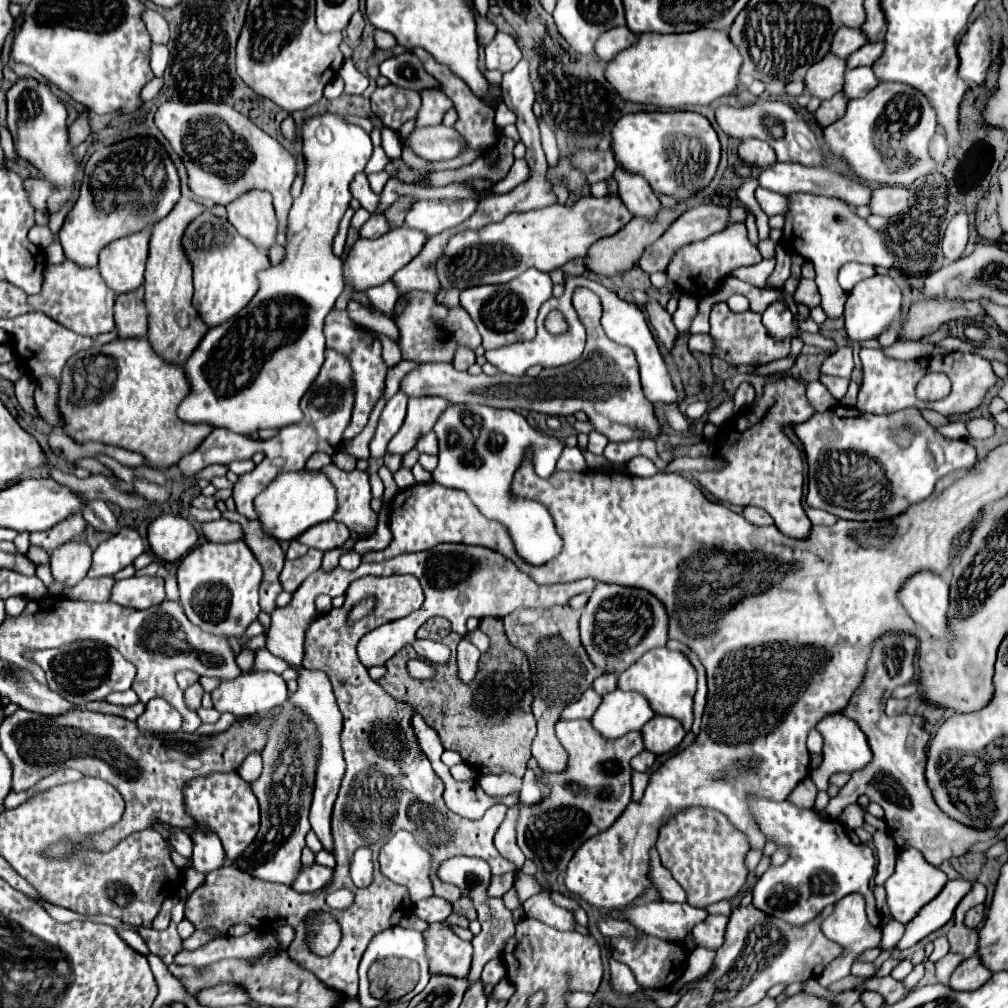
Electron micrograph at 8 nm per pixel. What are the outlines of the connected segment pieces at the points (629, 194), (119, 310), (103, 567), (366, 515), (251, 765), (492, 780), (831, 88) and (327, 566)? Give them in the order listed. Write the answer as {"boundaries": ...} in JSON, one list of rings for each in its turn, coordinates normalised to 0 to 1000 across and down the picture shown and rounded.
{"boundaries":[[[[612,165],[608,177],[614,183],[614,196],[622,202],[628,214],[642,214],[642,216],[650,214],[650,210],[656,206],[656,200],[638,175]]],[[[139,284],[132,290],[116,294],[114,300],[114,321],[118,327],[118,333],[146,333],[147,317],[146,306],[144,306],[143,284]]],[[[120,524],[116,532],[100,538],[92,548],[92,558],[86,567],[86,573],[96,571],[112,571],[124,562],[128,562],[140,548],[144,546],[144,538],[138,528],[132,524]]],[[[332,460],[320,464],[324,474],[330,476],[336,488],[336,508],[332,516],[340,518],[346,526],[356,528],[356,531],[366,532],[372,526],[372,508],[368,506],[368,482],[366,470],[358,466],[342,468]]],[[[247,750],[241,758],[241,762],[237,762],[237,770],[245,776],[253,776],[259,770],[261,758],[259,758],[259,750]]],[[[507,766],[496,769],[478,769],[475,772],[475,778],[485,790],[501,790],[507,786],[515,786],[519,780],[519,772],[512,772],[506,768]]],[[[826,52],[820,54],[814,62],[803,67],[799,75],[801,91],[814,99],[822,99],[826,93],[836,89],[838,71],[840,71],[840,60],[828,56]]],[[[336,544],[336,546],[328,546],[328,548],[324,548],[322,552],[320,552],[320,565],[322,567],[328,567],[332,562],[334,562],[334,556],[336,556],[336,552],[338,550],[342,550],[342,544]]]]}

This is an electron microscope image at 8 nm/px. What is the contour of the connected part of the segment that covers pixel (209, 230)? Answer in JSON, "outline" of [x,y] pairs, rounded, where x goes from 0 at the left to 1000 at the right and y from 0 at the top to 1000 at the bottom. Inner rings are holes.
{"outline":[[[209,210],[199,212],[188,222],[182,234],[182,244],[191,262],[191,302],[205,323],[217,323],[217,319],[221,321],[239,306],[243,306],[257,288],[255,270],[269,264],[267,254],[261,248],[253,246],[253,242],[237,234],[237,230],[233,230],[233,226],[225,218],[215,216]]]}

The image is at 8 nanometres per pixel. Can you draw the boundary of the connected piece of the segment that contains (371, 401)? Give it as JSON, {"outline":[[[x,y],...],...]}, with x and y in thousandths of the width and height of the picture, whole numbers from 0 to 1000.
{"outline":[[[330,306],[324,312],[322,317],[322,335],[324,335],[324,345],[344,353],[344,357],[348,359],[348,381],[350,381],[350,389],[352,389],[352,403],[350,403],[350,413],[346,423],[340,429],[340,437],[348,437],[352,435],[364,421],[366,411],[370,407],[370,403],[374,401],[374,397],[380,391],[382,385],[382,373],[384,373],[384,361],[378,355],[378,337],[374,335],[374,329],[360,325],[356,321],[352,321],[346,312],[342,312],[342,308],[334,308]]]}

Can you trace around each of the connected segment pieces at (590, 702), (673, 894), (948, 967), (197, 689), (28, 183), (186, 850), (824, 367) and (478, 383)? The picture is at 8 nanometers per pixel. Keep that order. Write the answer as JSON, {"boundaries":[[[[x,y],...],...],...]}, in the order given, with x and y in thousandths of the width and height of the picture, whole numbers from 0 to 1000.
{"boundaries":[[[[584,683],[584,685],[578,687],[578,690],[576,690],[572,696],[564,698],[564,700],[559,704],[557,712],[559,712],[559,714],[586,712],[586,710],[590,708],[590,704],[594,702],[594,696],[596,696],[596,694],[598,694],[598,690],[592,688],[588,683]]],[[[648,851],[646,861],[648,861],[646,871],[650,873],[650,881],[654,883],[656,891],[660,891],[662,895],[682,897],[682,887],[680,887],[680,883],[678,883],[678,881],[668,873],[666,865],[654,857],[654,851]]],[[[939,946],[939,948],[936,948],[928,958],[930,958],[930,964],[928,964],[928,968],[930,968],[930,972],[934,974],[934,976],[941,976],[941,972],[943,972],[943,968],[945,968],[945,964],[949,962],[949,958],[953,956],[957,952],[957,948],[951,948],[951,946]]],[[[197,677],[189,679],[186,685],[184,685],[184,694],[186,694],[186,700],[189,704],[195,704],[199,700],[199,690],[201,690],[201,683]]],[[[25,177],[23,187],[27,190],[31,204],[35,208],[45,208],[47,194],[51,192],[51,183],[47,183],[47,179],[39,179],[39,177]]],[[[172,823],[168,833],[172,835],[174,843],[176,843],[180,849],[184,849],[184,851],[189,849],[189,845],[191,845],[191,835],[189,835],[188,825],[184,825],[184,823]]],[[[832,345],[830,349],[826,349],[822,355],[816,357],[813,369],[814,369],[814,371],[820,371],[820,373],[844,375],[844,369],[846,369],[844,345]]],[[[572,286],[568,290],[568,304],[582,325],[582,343],[574,357],[541,365],[533,375],[525,373],[467,373],[455,369],[449,361],[418,361],[398,377],[398,389],[406,395],[410,393],[438,393],[445,401],[481,401],[487,405],[507,405],[507,407],[531,407],[545,413],[566,413],[578,407],[590,421],[590,427],[600,431],[606,438],[618,438],[628,435],[650,435],[654,429],[654,419],[650,415],[648,401],[638,393],[634,381],[634,361],[626,345],[606,339],[596,325],[596,298],[590,290],[582,286]]]]}

